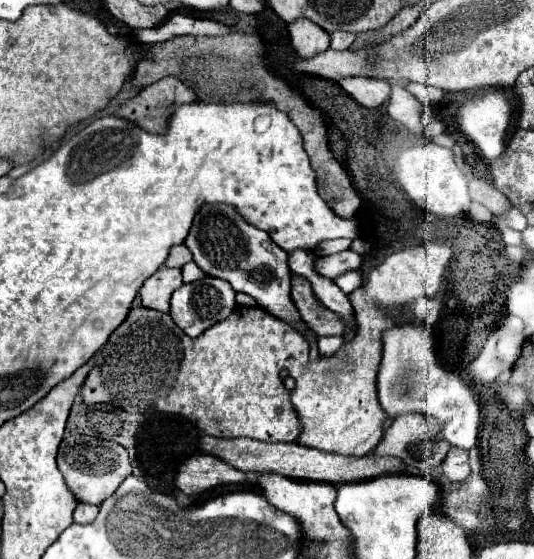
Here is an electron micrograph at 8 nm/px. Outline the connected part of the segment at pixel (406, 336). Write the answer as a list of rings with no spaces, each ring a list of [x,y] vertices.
[[[406,324],[386,330],[384,354],[378,372],[378,400],[384,412],[392,418],[404,412],[422,412],[436,418],[442,426],[442,438],[452,446],[470,450],[476,444],[480,406],[458,374],[438,366],[424,326]]]

